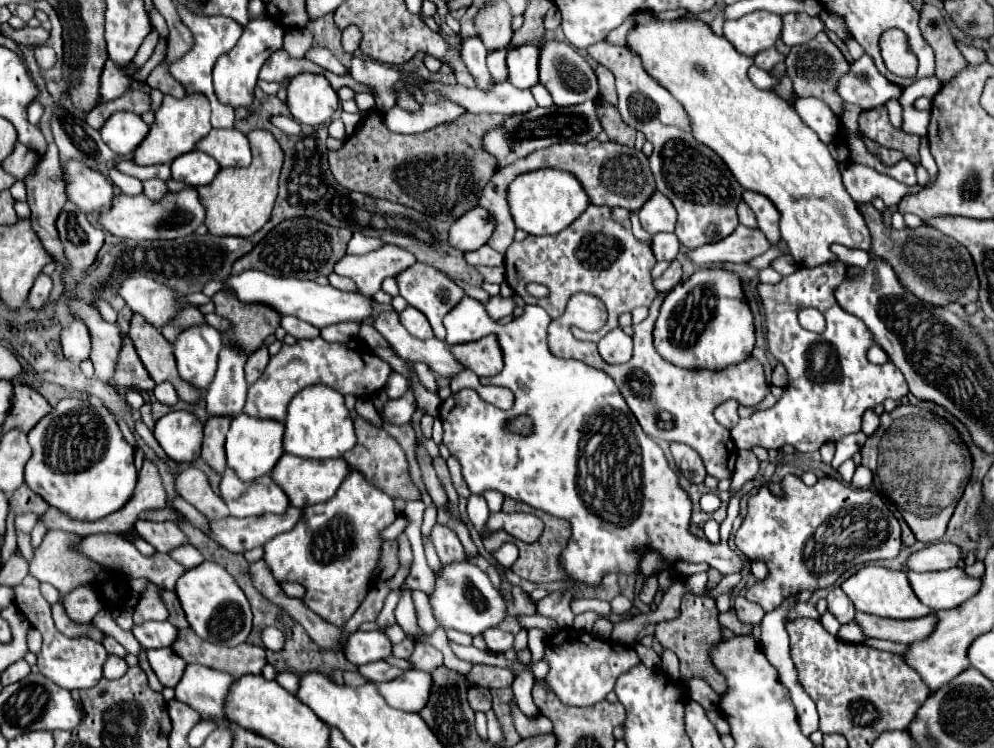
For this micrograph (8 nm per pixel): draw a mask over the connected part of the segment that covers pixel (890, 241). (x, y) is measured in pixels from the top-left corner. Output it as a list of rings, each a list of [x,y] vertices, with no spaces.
[[[870,203],[858,205],[858,209],[864,215],[866,225],[872,233],[874,253],[894,267],[900,283],[916,297],[940,307],[946,307],[948,303],[966,305],[978,301],[978,275],[966,247],[926,225],[918,229],[904,227],[902,231],[890,229],[884,225],[882,213],[876,211]]]

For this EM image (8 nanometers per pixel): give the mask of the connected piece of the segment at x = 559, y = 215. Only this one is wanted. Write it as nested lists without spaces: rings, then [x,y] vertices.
[[[538,169],[518,175],[508,187],[510,213],[518,229],[530,235],[554,235],[574,223],[590,205],[582,183],[562,169]]]

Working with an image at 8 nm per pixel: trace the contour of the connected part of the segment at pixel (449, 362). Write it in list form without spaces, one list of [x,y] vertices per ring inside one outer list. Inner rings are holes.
[[[396,311],[376,315],[372,325],[390,343],[390,347],[396,351],[396,355],[400,359],[404,359],[404,361],[412,359],[412,363],[422,361],[434,373],[438,373],[442,377],[454,377],[456,373],[464,371],[464,367],[460,363],[456,363],[456,359],[448,351],[446,343],[440,343],[434,337],[426,339],[426,341],[412,337],[400,323]]]

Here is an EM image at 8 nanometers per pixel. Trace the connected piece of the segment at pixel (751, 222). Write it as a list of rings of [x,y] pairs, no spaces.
[[[744,201],[738,205],[738,217],[740,217],[740,223],[742,223],[742,225],[746,225],[746,227],[750,227],[750,229],[758,229],[756,217],[752,215],[752,209],[750,209]]]

